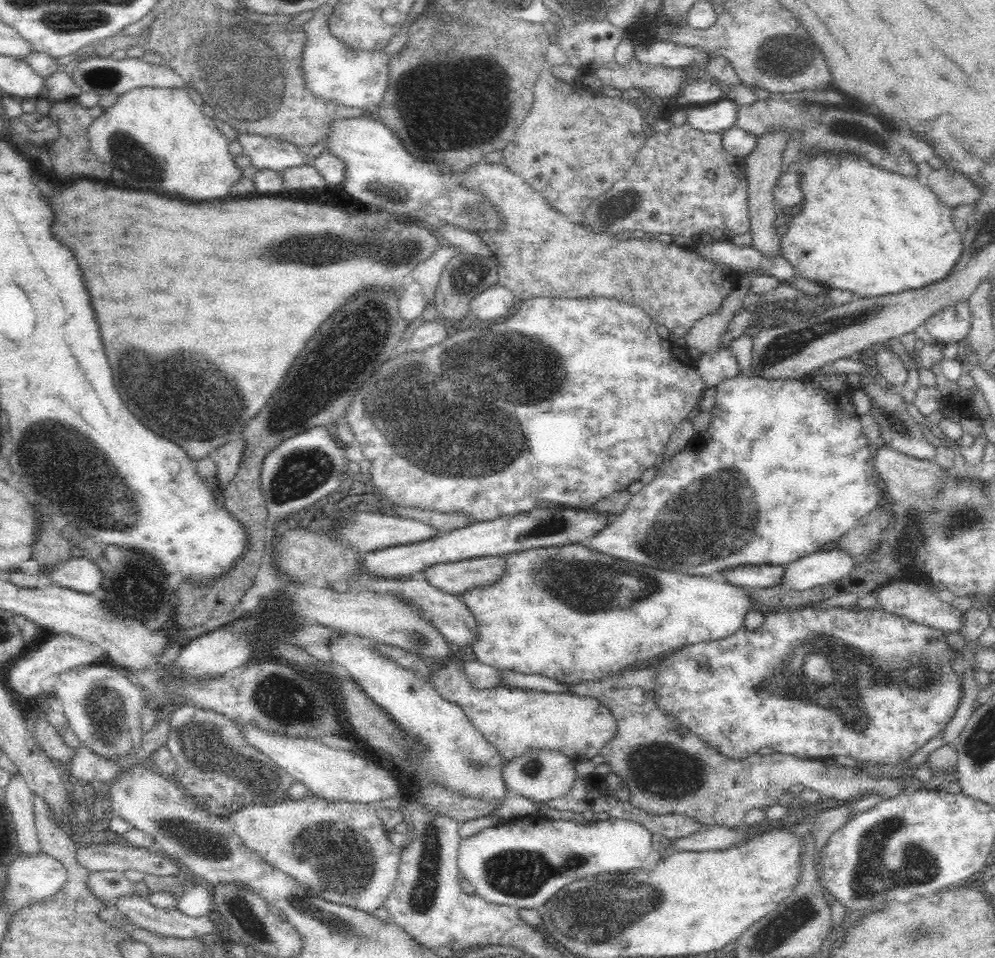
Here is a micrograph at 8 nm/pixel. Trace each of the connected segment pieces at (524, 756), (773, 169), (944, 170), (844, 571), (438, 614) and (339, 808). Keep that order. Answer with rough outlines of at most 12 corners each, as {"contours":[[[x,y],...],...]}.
{"contours":[[[530,746],[506,760],[508,794],[544,806],[570,792],[578,761]],[[787,136],[745,157],[753,246],[779,252],[774,188]],[[946,166],[927,185],[950,207],[973,205],[978,189]],[[820,550],[786,567],[783,583],[808,589],[846,578],[859,557]],[[424,574],[400,582],[368,578],[356,590],[399,592],[417,602],[450,642],[473,648],[480,621],[460,595]],[[244,804],[226,819],[310,894],[373,914],[404,847],[376,807]]]}

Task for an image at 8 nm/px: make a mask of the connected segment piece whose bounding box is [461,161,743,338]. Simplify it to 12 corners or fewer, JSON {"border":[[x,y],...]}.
{"border":[[504,165],[463,181],[509,220],[481,237],[497,284],[616,299],[683,338],[742,272],[590,233]]}

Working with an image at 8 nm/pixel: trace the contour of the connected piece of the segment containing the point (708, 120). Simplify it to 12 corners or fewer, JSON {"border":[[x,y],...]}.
{"border":[[732,97],[688,108],[686,122],[725,133],[737,126],[740,107]]}

